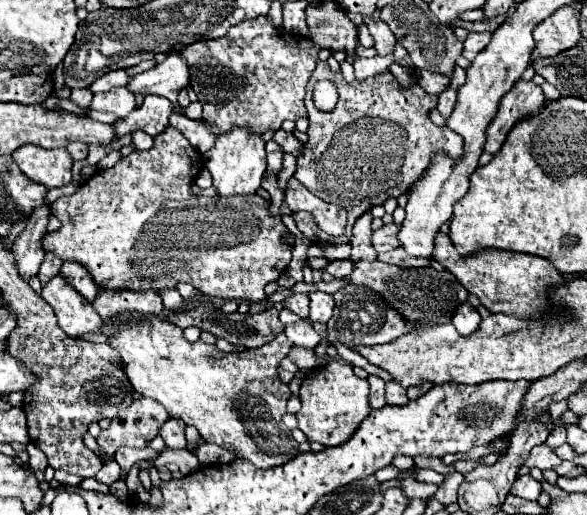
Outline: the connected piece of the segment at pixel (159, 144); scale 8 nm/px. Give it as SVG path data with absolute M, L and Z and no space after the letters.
M168 127L162 135L154 137L150 151L134 151L116 167L98 171L74 195L60 197L54 203L54 215L62 221L62 229L44 237L44 249L58 255L62 261L74 259L82 263L94 277L98 287L130 289L130 291L162 291L178 283L190 283L200 293L220 299L246 299L252 303L264 301L264 285L278 281L282 271L292 261L292 245L288 243L288 229L282 223L284 215L306 211L314 215L319 229L339 237L346 227L346 211L340 205L326 203L302 187L298 179L290 179L284 191L280 213L272 215L270 203L260 195L234 195L234 197L204 197L192 191L192 183L200 171L204 157L196 151L186 137Z

